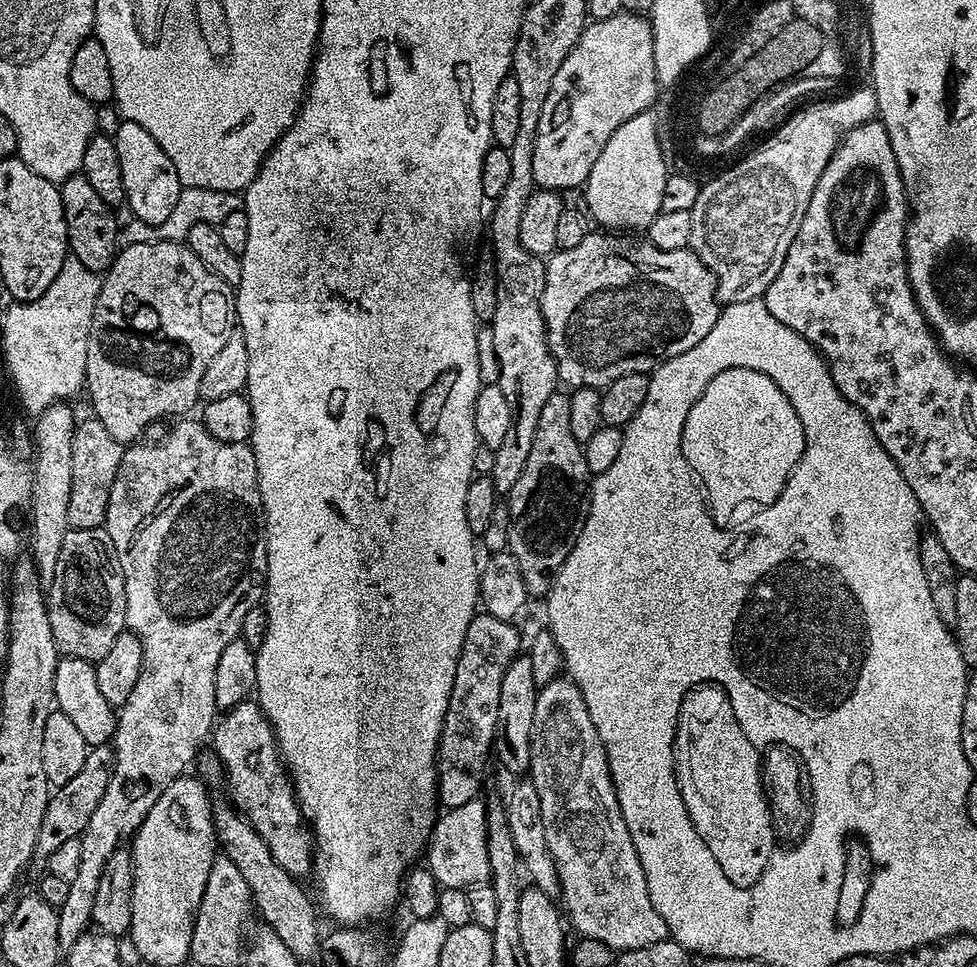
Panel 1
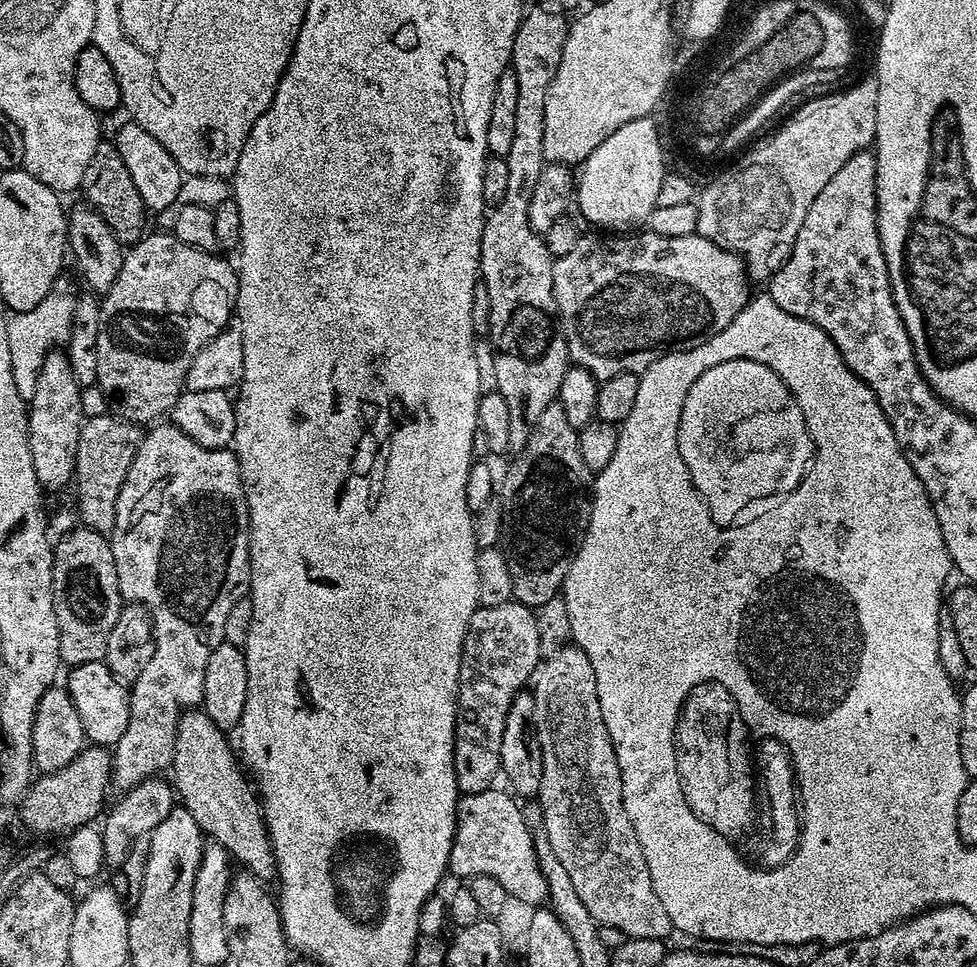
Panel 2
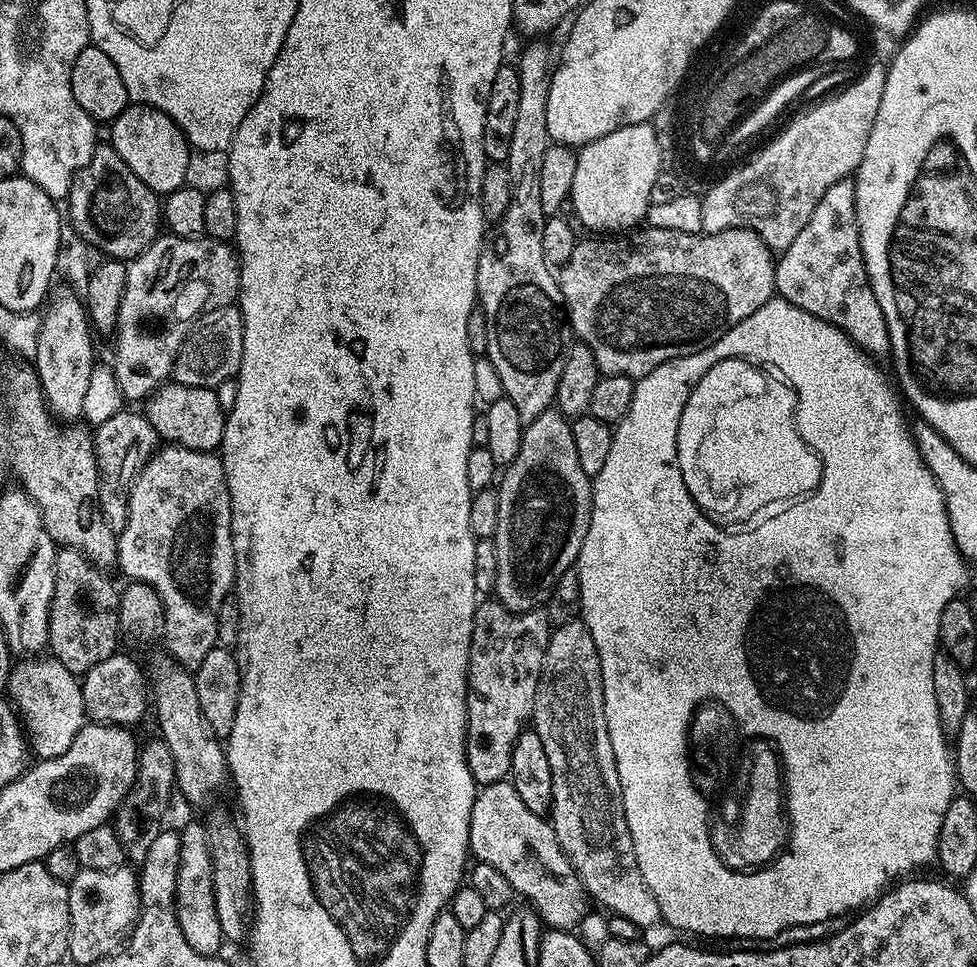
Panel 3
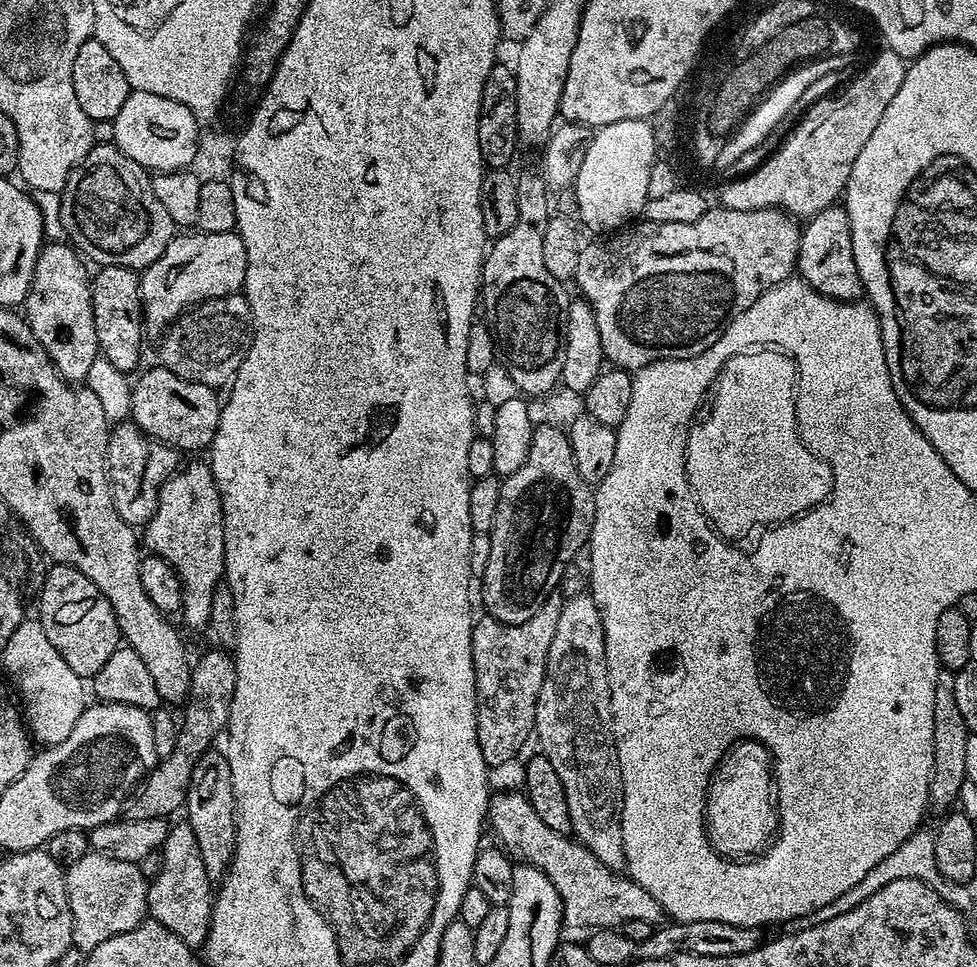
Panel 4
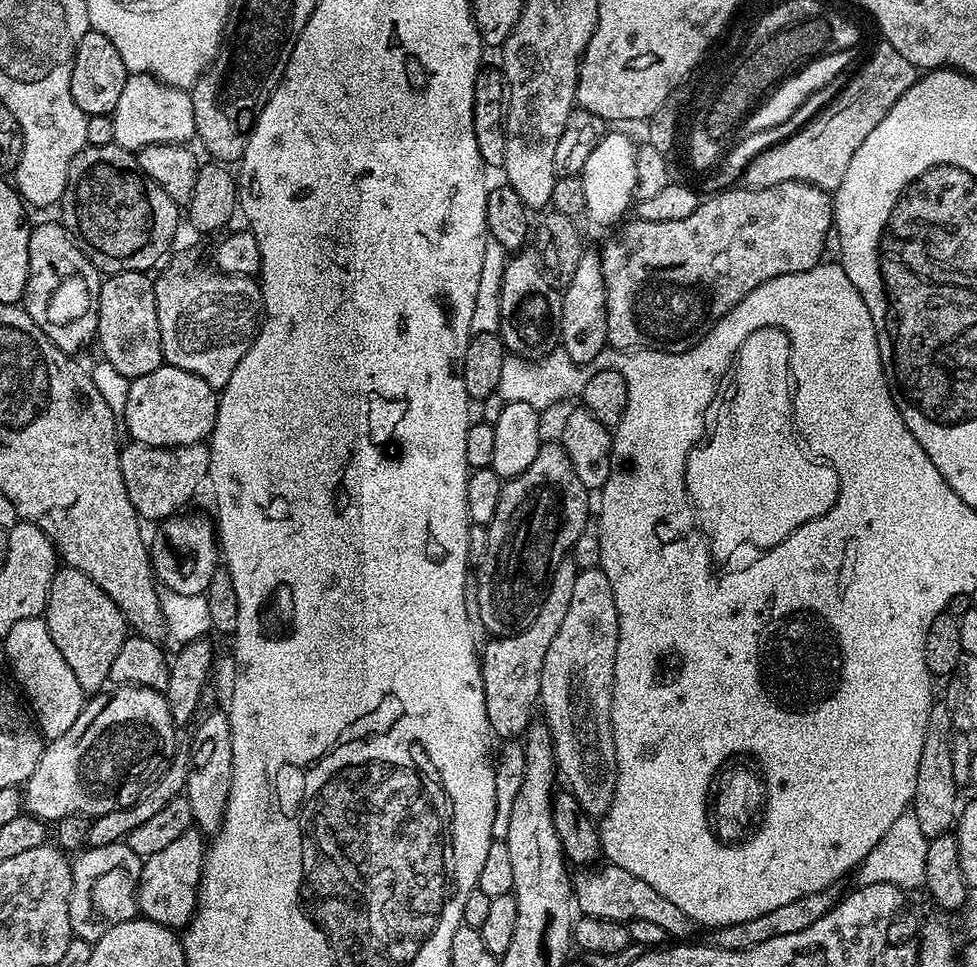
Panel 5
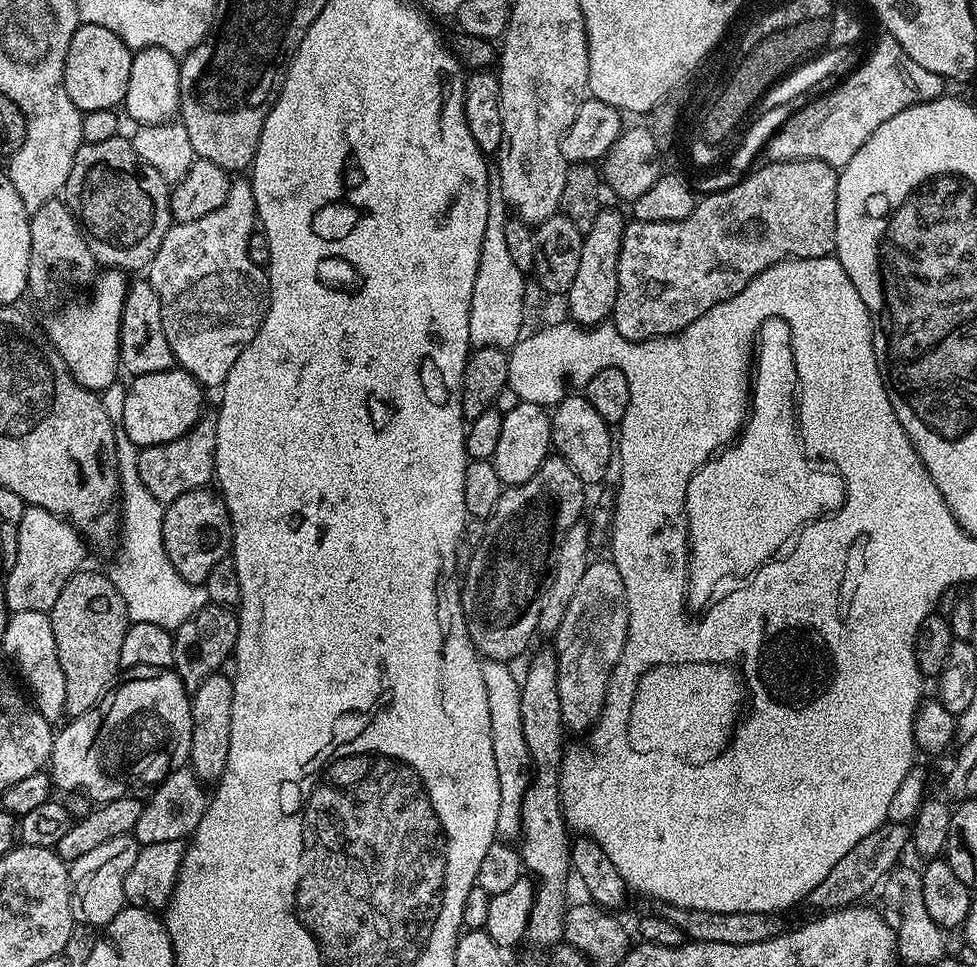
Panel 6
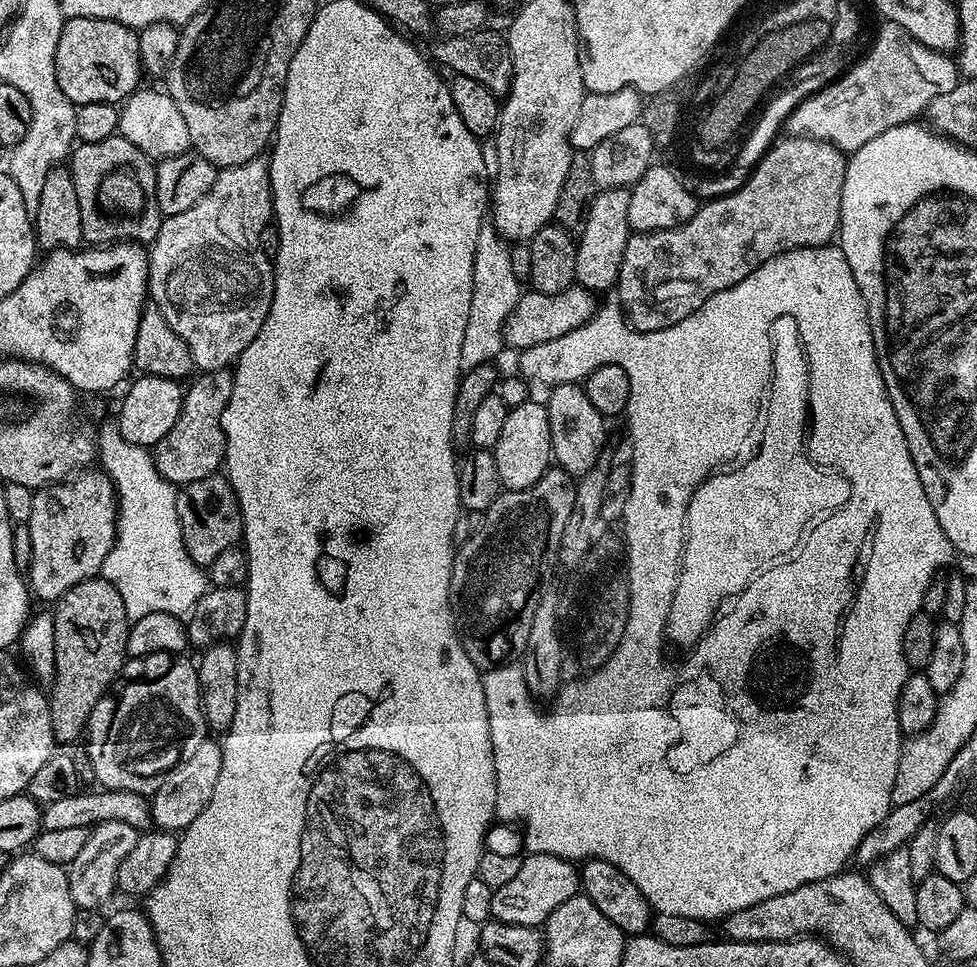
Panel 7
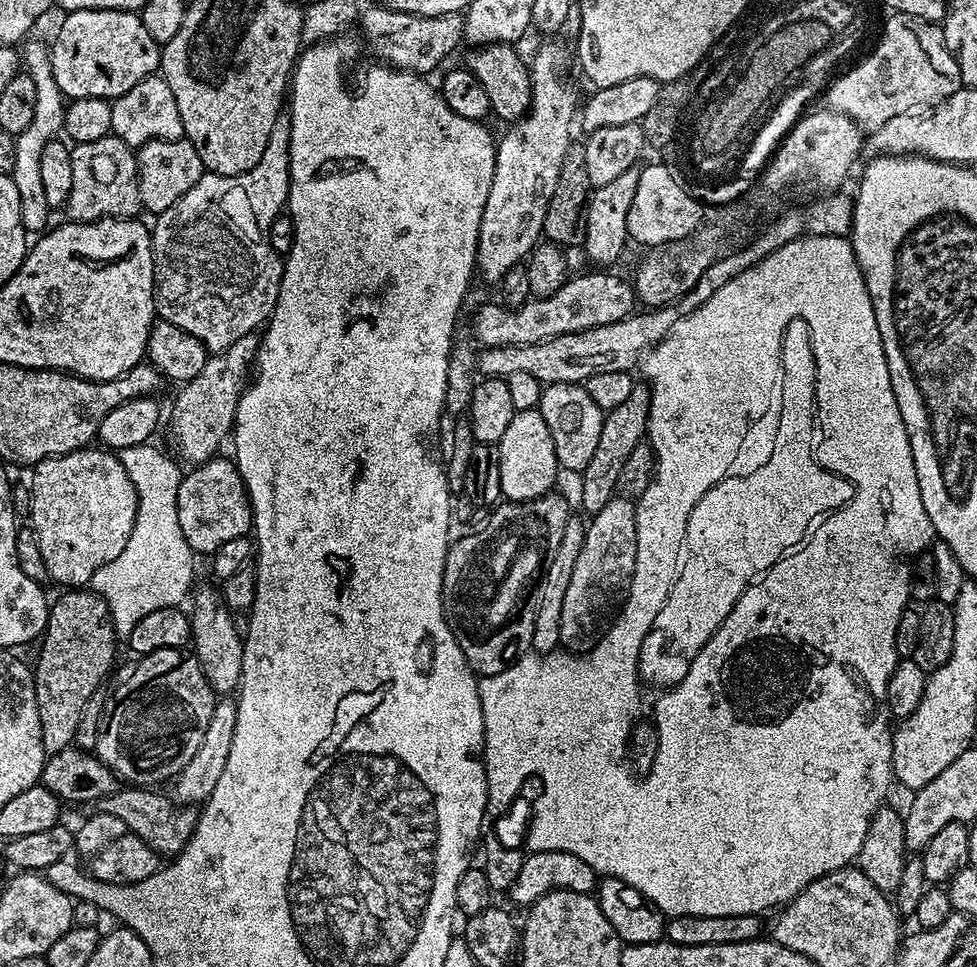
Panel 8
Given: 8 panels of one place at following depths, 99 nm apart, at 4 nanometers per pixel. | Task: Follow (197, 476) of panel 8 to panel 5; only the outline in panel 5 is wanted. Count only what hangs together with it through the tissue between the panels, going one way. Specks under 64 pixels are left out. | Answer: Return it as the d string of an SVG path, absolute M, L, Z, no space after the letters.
M184 515L170 516L159 525L160 540L151 541L150 544L152 571L167 591L202 596L210 586L210 578L214 578L221 559L218 533L209 517L207 520L204 516Z

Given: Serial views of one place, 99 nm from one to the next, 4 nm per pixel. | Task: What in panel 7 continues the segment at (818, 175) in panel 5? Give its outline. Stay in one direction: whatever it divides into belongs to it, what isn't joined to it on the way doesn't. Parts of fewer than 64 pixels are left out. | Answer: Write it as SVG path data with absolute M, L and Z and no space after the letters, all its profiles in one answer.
M884 20L881 25L872 49L841 80L833 79L822 91L806 98L789 114L786 121L788 136L808 136L811 140L833 144L841 152L851 154L866 146L870 138L878 138L878 134L899 124L915 121L919 117L916 115L919 112L921 115L928 104L938 98L938 94L950 94L950 90L954 90L958 82L958 64L951 55L922 46L922 42L915 40L892 20Z

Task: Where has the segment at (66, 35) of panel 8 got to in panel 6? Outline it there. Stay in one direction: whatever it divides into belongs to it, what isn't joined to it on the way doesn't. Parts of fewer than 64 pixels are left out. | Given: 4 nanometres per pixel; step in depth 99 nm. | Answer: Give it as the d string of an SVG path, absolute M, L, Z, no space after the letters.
M82 22L76 27L64 63L64 89L81 114L123 105L133 55L133 49L128 48L114 30L106 30L106 26Z

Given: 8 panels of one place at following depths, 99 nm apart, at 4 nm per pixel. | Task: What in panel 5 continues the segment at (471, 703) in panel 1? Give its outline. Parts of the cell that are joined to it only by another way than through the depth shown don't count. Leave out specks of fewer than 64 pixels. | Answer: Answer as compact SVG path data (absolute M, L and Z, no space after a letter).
M566 558L558 562L552 580L548 583L548 593L538 618L530 622L522 631L511 636L497 636L489 639L489 644L482 648L480 673L486 694L486 718L492 727L493 737L508 742L513 738L523 737L533 723L532 711L537 711L542 682L542 662L546 662L546 650L558 634L558 626L566 619L566 610L570 606L570 597L574 594L574 582L578 569L575 562Z

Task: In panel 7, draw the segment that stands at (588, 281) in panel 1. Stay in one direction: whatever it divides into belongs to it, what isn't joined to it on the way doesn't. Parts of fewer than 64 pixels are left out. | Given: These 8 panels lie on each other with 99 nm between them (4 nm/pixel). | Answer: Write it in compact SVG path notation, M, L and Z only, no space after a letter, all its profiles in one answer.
M788 136L783 139L777 139L768 151L760 157L744 184L736 191L701 203L697 207L696 213L676 228L667 228L657 232L632 232L629 235L626 242L626 254L622 254L620 277L616 279L615 291L620 292L618 303L624 309L624 315L629 325L635 328L636 331L666 330L666 326L674 326L678 322L682 322L682 318L690 318L690 314L694 314L694 310L698 310L706 301L714 298L714 294L742 282L746 278L746 274L758 270L758 266L762 266L762 262L795 248L822 248L831 245L837 239L840 231L840 207L842 206L840 191L844 185L844 175L848 169L847 163L845 163L845 153L834 147L833 144L827 144L821 140L811 140L808 136Z

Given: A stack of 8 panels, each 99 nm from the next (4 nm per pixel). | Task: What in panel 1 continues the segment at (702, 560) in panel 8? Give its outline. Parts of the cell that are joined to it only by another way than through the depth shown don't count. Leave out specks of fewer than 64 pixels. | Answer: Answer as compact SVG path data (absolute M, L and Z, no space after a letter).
M753 368L722 370L722 374L718 374L714 378L714 382L710 382L706 386L702 398L698 398L698 402L694 402L694 406L690 406L690 414L686 414L686 426L682 430L682 454L686 458L686 462L690 462L692 473L696 475L706 497L708 513L712 515L712 521L719 528L740 528L748 520L754 520L758 514L762 514L762 510L770 507L782 494L794 466L802 458L803 453L804 431L802 430L802 422L798 418L798 414L794 414L794 406L790 406L790 398L786 398L786 394L782 394L782 390L778 390L776 383L765 372L759 372Z

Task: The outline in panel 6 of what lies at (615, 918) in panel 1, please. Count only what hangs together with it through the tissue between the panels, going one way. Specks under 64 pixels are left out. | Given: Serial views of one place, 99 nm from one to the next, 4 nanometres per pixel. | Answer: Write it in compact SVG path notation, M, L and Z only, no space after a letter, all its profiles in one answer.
M611 558L593 559L588 565L586 574L582 574L582 582L578 582L578 590L574 590L574 598L570 598L570 606L566 606L566 614L554 633L556 640L554 651L558 662L558 698L562 702L564 726L569 733L587 733L599 720L608 683L614 666L622 654L627 633L628 604L624 600L622 574L618 574L618 566Z

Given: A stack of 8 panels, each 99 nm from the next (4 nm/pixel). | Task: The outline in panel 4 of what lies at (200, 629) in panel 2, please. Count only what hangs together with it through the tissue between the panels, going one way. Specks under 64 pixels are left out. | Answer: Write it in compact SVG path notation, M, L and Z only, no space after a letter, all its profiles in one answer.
M207 463L187 464L160 487L152 521L146 525L146 548L176 569L176 577L184 589L182 616L204 630L208 628L214 590L224 580L224 511L211 467Z

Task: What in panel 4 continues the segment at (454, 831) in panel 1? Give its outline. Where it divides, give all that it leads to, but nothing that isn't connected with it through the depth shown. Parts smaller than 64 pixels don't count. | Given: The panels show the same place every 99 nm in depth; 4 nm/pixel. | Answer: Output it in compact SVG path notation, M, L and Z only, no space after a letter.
M523 791L500 792L488 801L487 827L497 836L499 847L511 854L517 861L533 864L550 882L562 898L564 924L572 928L619 929L621 924L637 920L659 925L665 919L664 907L638 882L617 869L607 868L598 862L584 844L577 842L571 835L550 830L530 806Z

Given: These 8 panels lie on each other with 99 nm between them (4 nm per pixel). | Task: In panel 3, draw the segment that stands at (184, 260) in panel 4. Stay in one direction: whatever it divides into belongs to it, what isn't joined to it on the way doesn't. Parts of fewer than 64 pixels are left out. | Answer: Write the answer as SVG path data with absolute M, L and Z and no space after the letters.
M161 234L157 236L156 241L154 241L145 252L133 256L131 260L127 261L126 267L128 269L128 273L126 274L126 290L122 294L122 306L118 306L118 322L116 323L116 331L114 333L116 345L112 348L110 367L113 374L118 378L118 386L122 390L125 401L132 402L132 400L141 400L141 402L144 402L171 377L172 368L176 365L180 348L184 344L185 338L188 337L188 333L192 331L196 321L199 320L204 313L212 311L213 308L229 307L229 305L239 297L240 257L237 249L233 247L231 243L222 240L214 240L211 238L197 238L191 240L190 238L182 238L181 236Z

